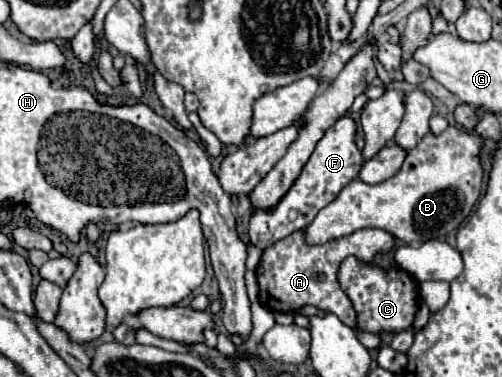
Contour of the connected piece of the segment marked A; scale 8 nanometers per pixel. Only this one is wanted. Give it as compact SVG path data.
M363 228L321 246L307 244L305 232L297 230L287 238L267 246L261 252L261 262L257 266L259 300L271 312L297 312L303 306L311 304L325 312L335 314L343 324L357 328L357 312L337 280L341 262L347 256L355 256L359 262L371 266L377 254L385 254L393 248L395 248L395 236L383 228Z

